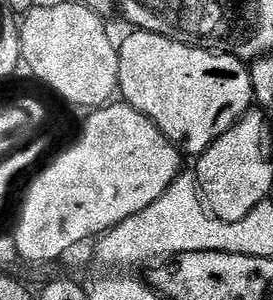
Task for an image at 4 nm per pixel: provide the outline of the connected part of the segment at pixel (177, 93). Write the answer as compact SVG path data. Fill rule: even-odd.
M132 31L132 34L130 34L124 42L121 40L118 45L118 52L120 54L119 96L123 98L130 107L136 108L142 115L148 116L158 127L158 131L161 132L161 135L175 144L184 155L189 155L189 153L193 153L193 155L204 153L218 138L220 138L220 136L222 136L222 134L226 131L230 131L230 127L234 127L240 122L240 118L243 117L249 109L253 108L252 74L249 66L241 61L239 57L231 57L228 53L213 53L210 49L195 49L194 47L183 45L177 41L171 41L169 37L163 37L157 33L146 33L143 31Z

